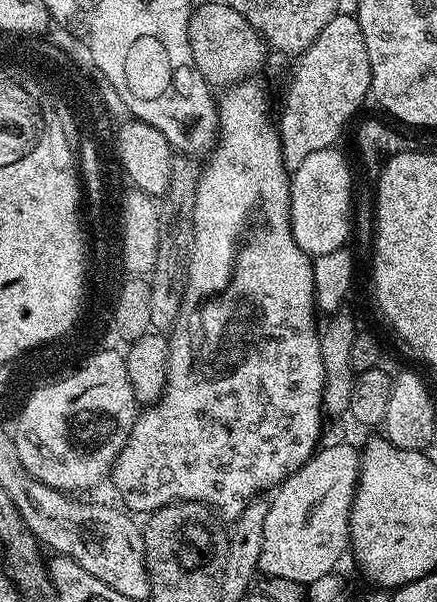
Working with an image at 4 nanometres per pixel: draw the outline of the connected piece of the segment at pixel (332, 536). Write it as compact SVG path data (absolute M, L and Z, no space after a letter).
M330 444L327 448L319 447L304 462L304 466L300 466L278 485L269 497L267 518L264 521L263 546L258 566L265 575L292 579L293 582L307 586L338 568L338 559L347 555L350 543L350 511L354 492L358 488L359 463L360 452L357 447L353 448L350 444Z

